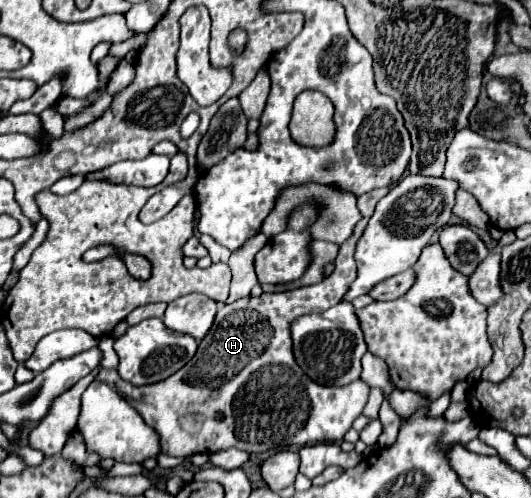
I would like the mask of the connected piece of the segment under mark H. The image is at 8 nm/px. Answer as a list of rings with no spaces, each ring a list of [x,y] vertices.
[[[366,219],[358,221],[350,239],[340,245],[340,253],[336,257],[334,273],[322,283],[284,291],[284,293],[262,293],[260,297],[244,297],[234,301],[232,305],[220,305],[212,329],[200,341],[196,355],[188,365],[170,375],[164,381],[154,385],[134,387],[124,381],[116,369],[100,369],[100,381],[114,381],[116,391],[140,413],[140,417],[154,427],[162,437],[162,453],[174,457],[188,457],[192,453],[216,453],[226,451],[228,447],[236,447],[248,453],[264,453],[272,449],[284,449],[292,445],[312,445],[312,443],[340,443],[346,431],[352,427],[354,419],[362,413],[370,387],[364,381],[354,381],[344,387],[324,387],[304,377],[292,357],[292,339],[290,339],[290,323],[310,313],[322,313],[334,305],[338,305],[348,291],[348,285],[356,279],[356,261],[354,247],[364,233]]]

